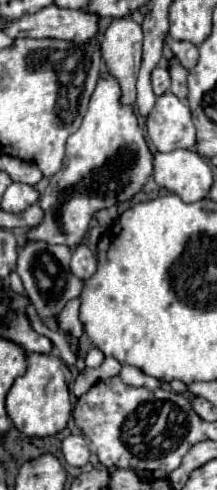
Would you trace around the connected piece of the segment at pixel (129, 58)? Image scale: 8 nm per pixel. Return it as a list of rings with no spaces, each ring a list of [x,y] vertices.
[[[131,18],[113,20],[101,40],[101,54],[107,64],[107,72],[121,86],[121,104],[135,102],[135,82],[141,66],[141,26]]]

